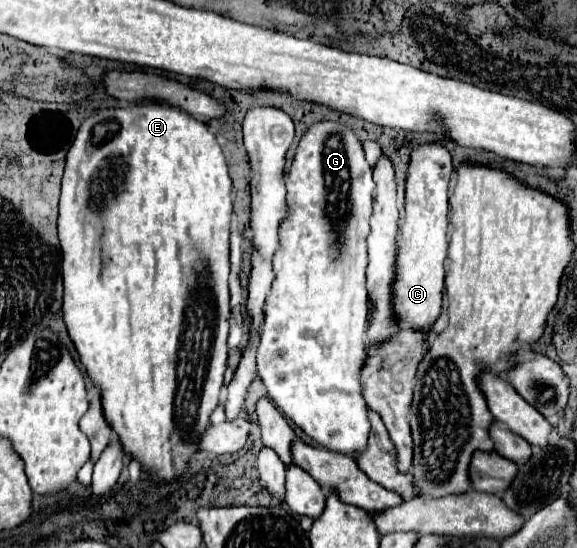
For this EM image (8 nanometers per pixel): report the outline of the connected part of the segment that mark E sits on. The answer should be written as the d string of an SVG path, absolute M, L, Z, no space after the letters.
M150 104L146 106L122 106L108 108L82 122L76 140L68 152L62 196L60 196L60 218L58 236L62 248L62 276L64 276L64 322L68 334L80 354L88 378L102 390L102 408L108 426L120 438L124 454L148 470L156 484L168 484L178 480L190 458L198 454L200 438L210 426L210 414L218 406L218 392L224 384L224 370L228 360L228 318L230 318L230 222L232 222L232 180L228 176L228 164L216 136L200 120L194 120L186 112L178 112L168 106Z

